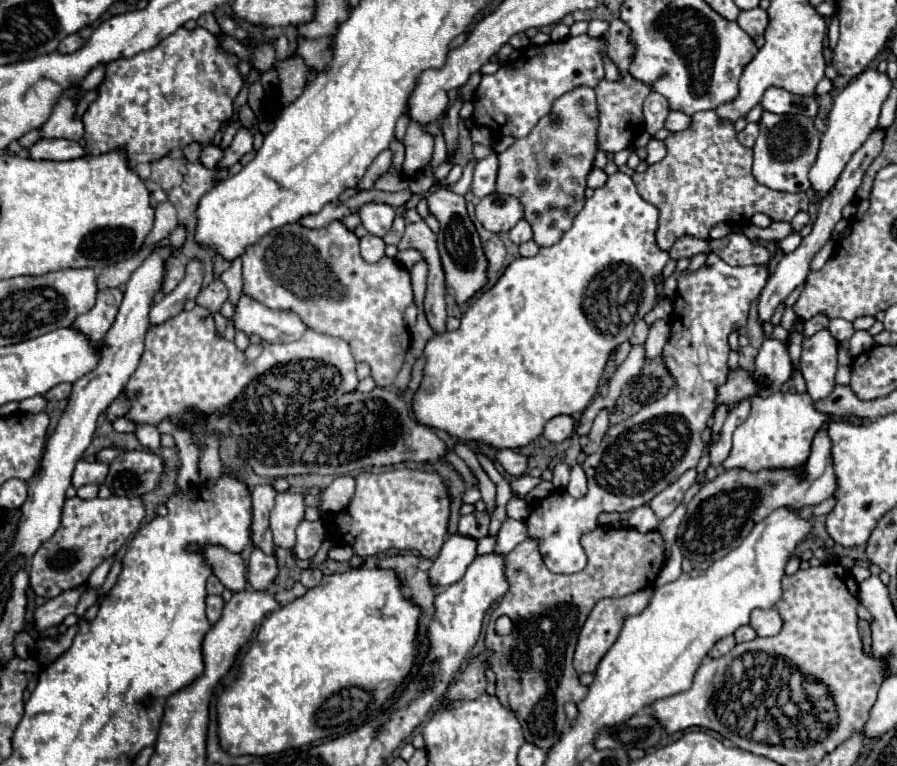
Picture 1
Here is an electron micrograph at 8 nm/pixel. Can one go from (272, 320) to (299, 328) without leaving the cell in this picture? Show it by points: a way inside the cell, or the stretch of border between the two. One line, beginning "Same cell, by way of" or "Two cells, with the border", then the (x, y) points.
Same cell, by way of (286, 326)

